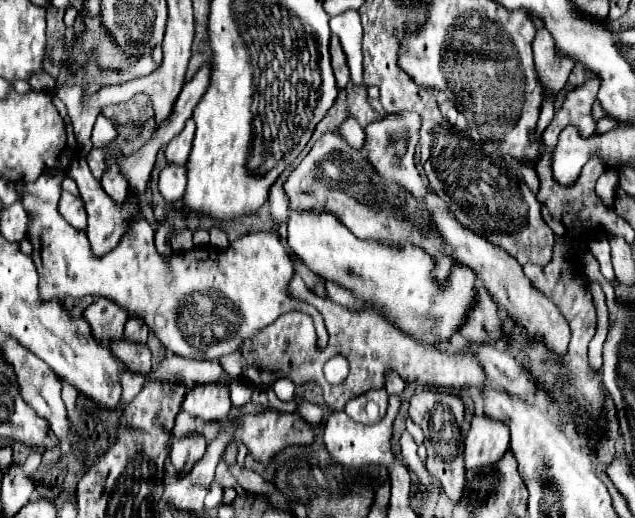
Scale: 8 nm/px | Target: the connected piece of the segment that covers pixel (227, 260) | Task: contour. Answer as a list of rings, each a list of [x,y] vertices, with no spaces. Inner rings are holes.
[[[48,172],[48,176],[40,176],[32,184],[32,192],[24,188],[24,210],[28,212],[28,240],[32,242],[32,260],[40,274],[40,294],[48,298],[84,298],[84,296],[104,296],[108,300],[114,300],[120,304],[130,316],[140,316],[150,330],[158,336],[158,340],[174,354],[182,358],[194,358],[194,360],[214,360],[220,356],[226,356],[228,352],[234,352],[240,346],[240,340],[244,336],[252,336],[252,332],[258,332],[272,324],[280,314],[284,312],[304,312],[314,318],[318,342],[316,348],[324,350],[328,346],[328,332],[324,328],[320,312],[312,308],[310,304],[304,304],[300,300],[292,300],[288,296],[288,280],[294,274],[292,260],[288,258],[278,234],[274,232],[258,232],[242,236],[226,250],[218,250],[214,246],[194,248],[186,252],[174,252],[172,256],[160,256],[154,246],[154,230],[144,218],[136,218],[130,232],[126,232],[122,244],[118,244],[112,252],[98,258],[90,250],[88,238],[84,232],[76,232],[58,212],[56,204],[60,198],[60,184],[64,180],[64,172]]]

